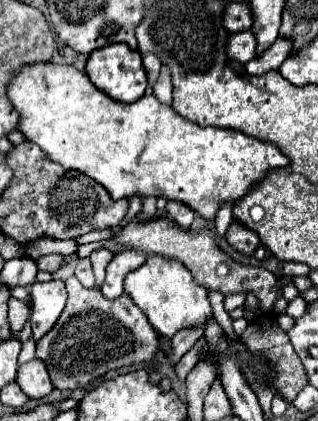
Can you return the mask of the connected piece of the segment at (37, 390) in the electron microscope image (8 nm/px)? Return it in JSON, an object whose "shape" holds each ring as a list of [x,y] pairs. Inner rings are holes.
{"shape":[[[31,359],[29,363],[19,367],[19,371],[17,371],[17,383],[19,383],[19,387],[31,399],[45,397],[53,389],[53,385],[49,381],[49,375],[47,375],[47,367],[39,359]]]}

